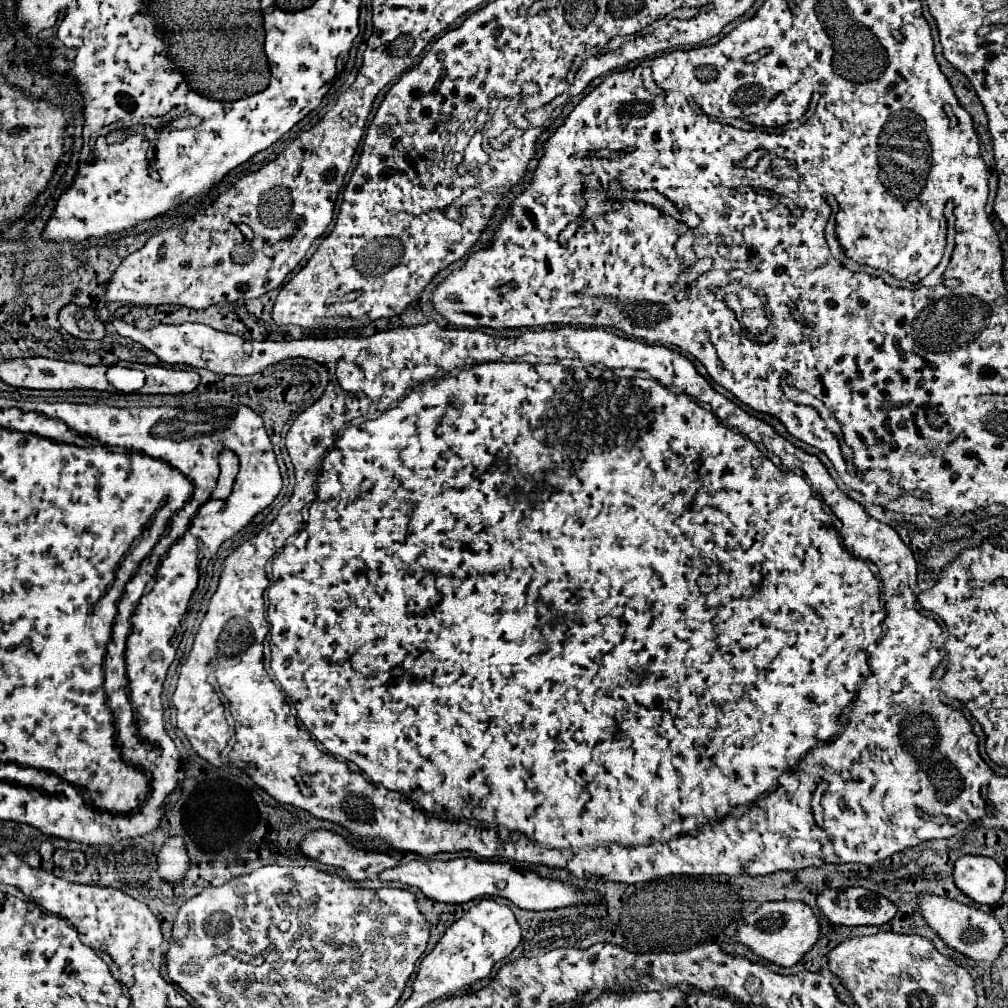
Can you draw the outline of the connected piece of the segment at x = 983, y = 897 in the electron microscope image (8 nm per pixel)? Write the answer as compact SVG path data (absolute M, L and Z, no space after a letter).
M964 855L954 863L954 883L976 903L992 905L1004 893L1004 871L990 857Z

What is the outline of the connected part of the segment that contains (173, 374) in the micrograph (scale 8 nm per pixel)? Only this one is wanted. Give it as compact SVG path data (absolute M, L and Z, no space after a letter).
M156 365L156 393L190 393L198 387L200 377L196 371L166 369Z

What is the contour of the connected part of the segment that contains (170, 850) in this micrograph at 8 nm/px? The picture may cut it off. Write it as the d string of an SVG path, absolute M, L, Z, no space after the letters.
M168 837L158 853L158 875L164 881L180 881L184 879L184 839Z

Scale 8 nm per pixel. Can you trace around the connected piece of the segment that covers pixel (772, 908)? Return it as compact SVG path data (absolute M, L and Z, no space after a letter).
M766 901L754 913L744 917L736 931L736 937L742 945L746 945L758 957L780 967L792 967L798 963L804 953L818 941L818 935L820 925L814 911L800 901Z

